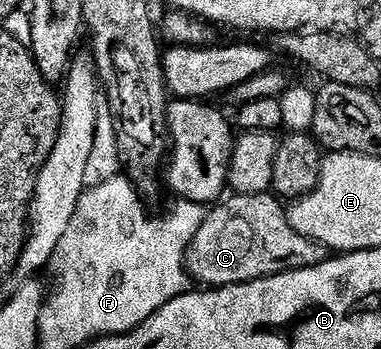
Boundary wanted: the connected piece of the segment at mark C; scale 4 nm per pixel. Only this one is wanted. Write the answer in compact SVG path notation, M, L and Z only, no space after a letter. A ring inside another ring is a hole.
M267 192L256 196L231 194L208 211L201 230L187 247L187 275L192 281L200 280L203 286L244 284L290 268L317 266L328 259L329 250L324 244L293 230L280 197Z

